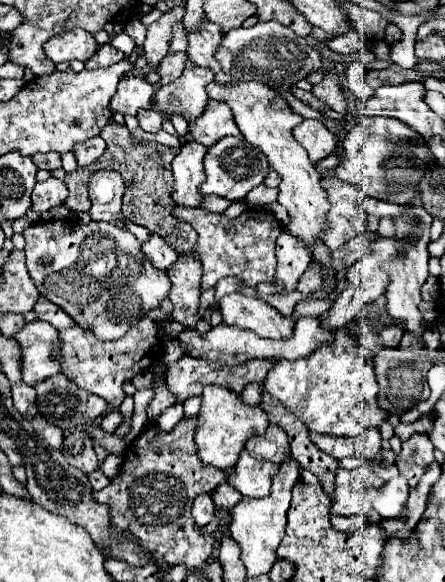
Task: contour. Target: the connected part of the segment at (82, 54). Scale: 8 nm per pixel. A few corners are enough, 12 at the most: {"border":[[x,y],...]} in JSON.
{"border":[[67,31],[45,43],[53,63],[87,61],[97,43],[87,31]]}

